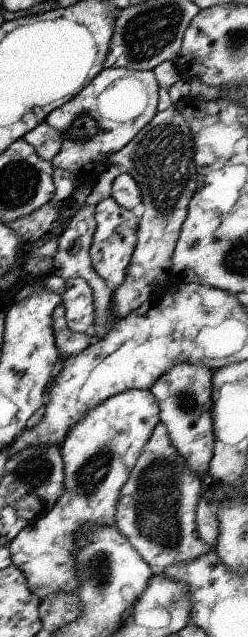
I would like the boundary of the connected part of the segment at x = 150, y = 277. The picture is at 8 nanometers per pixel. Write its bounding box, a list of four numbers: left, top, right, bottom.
[107,108,199,319]

